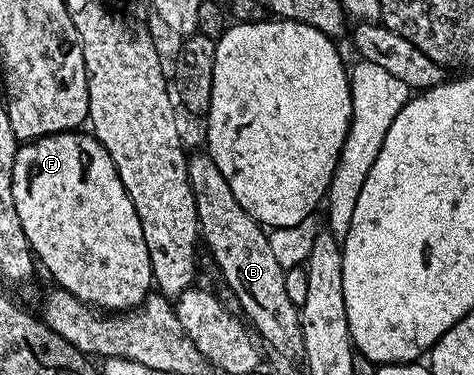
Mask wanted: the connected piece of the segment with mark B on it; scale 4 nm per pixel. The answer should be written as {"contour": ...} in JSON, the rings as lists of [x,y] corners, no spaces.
{"contour":[[[206,151],[191,153],[187,158],[187,174],[199,216],[202,240],[211,248],[211,257],[227,280],[233,296],[239,300],[242,316],[260,338],[264,337],[275,349],[298,354],[303,348],[303,326],[300,306],[294,305],[286,291],[286,272],[273,255],[264,226],[237,203],[237,195],[229,191],[225,175],[217,171],[211,154]]]}

